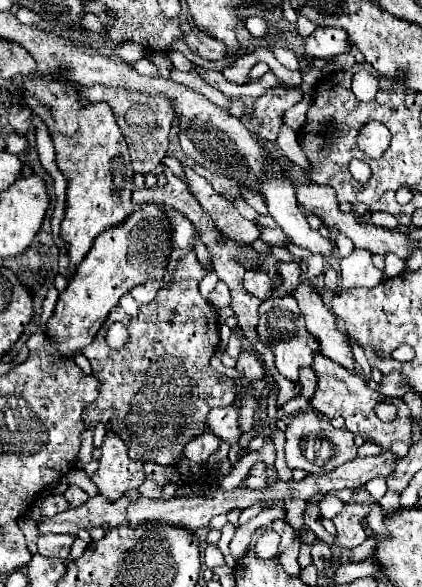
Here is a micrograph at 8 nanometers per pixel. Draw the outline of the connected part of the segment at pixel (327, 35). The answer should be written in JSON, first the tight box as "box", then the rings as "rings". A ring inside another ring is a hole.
{"box":[304,28,350,58],"rings":[[[316,28],[304,42],[308,58],[328,58],[350,52],[350,40],[346,30],[340,28]]]}

